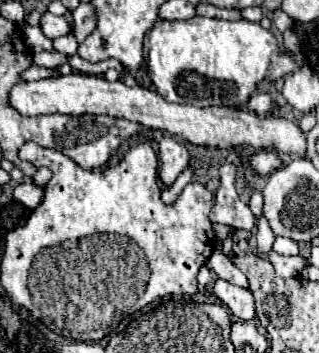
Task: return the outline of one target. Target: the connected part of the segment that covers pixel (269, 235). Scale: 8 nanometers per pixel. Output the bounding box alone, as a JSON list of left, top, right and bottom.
[255,216,275,258]

